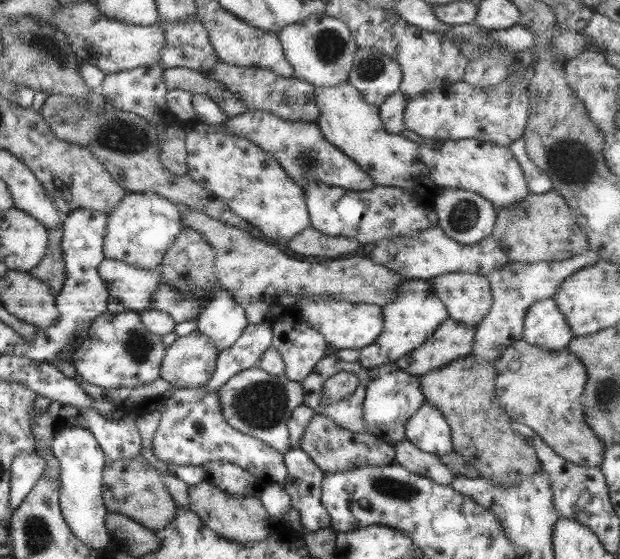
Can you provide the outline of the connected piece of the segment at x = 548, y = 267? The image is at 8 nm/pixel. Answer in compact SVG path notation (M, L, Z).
M587 250L583 254L561 261L533 263L510 261L503 268L492 272L488 276L492 296L491 310L476 327L470 356L475 359L475 362L494 364L508 346L523 338L525 315L533 303L549 298L554 299L560 284L567 277L584 266L601 260L602 258L595 251Z

